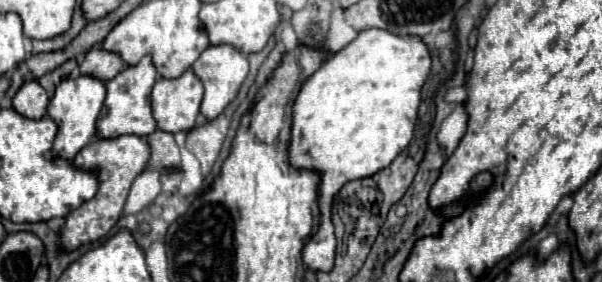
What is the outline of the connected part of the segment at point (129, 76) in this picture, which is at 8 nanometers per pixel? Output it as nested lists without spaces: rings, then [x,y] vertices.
[[[145,56],[139,64],[127,66],[113,80],[107,82],[107,98],[97,122],[99,136],[121,136],[121,134],[137,134],[149,136],[157,130],[157,122],[151,112],[151,90],[157,82],[157,70],[153,66],[151,56]]]

